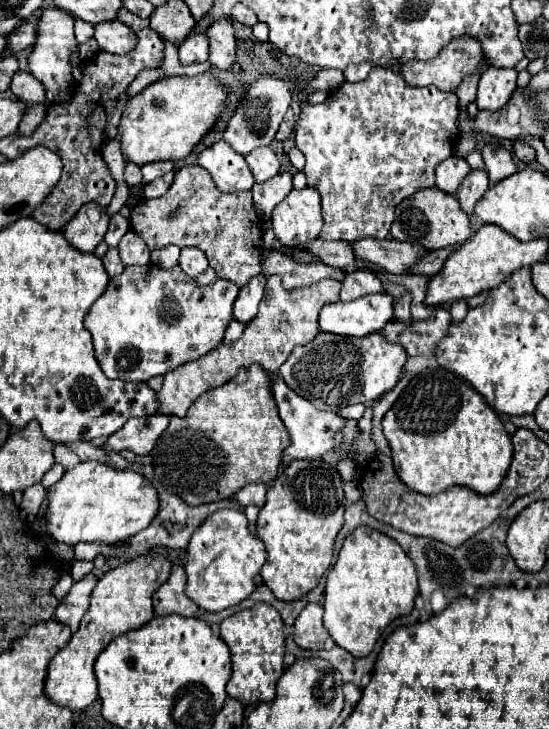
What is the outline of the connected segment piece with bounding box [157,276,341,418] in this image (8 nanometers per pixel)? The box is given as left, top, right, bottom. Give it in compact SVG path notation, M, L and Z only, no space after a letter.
M271 276L267 280L267 288L263 300L259 304L259 314L245 326L243 336L235 342L221 342L215 350L207 352L199 360L187 362L171 372L165 374L163 388L157 392L159 398L159 412L167 416L185 418L191 404L209 388L225 384L229 378L237 374L241 366L259 364L265 372L277 372L281 364L287 360L291 350L299 344L309 344L319 334L319 312L325 304L339 302L339 288L341 282L335 280L321 280L315 286L285 290L281 286L279 276Z

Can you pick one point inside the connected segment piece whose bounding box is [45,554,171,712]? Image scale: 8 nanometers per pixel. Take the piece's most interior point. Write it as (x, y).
(121, 601)

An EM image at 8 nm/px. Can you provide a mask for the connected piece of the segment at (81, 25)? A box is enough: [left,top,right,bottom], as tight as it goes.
[75,20,93,44]

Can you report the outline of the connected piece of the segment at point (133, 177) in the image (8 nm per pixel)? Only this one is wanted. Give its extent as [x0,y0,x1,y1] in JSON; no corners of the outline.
[123,164,141,188]

